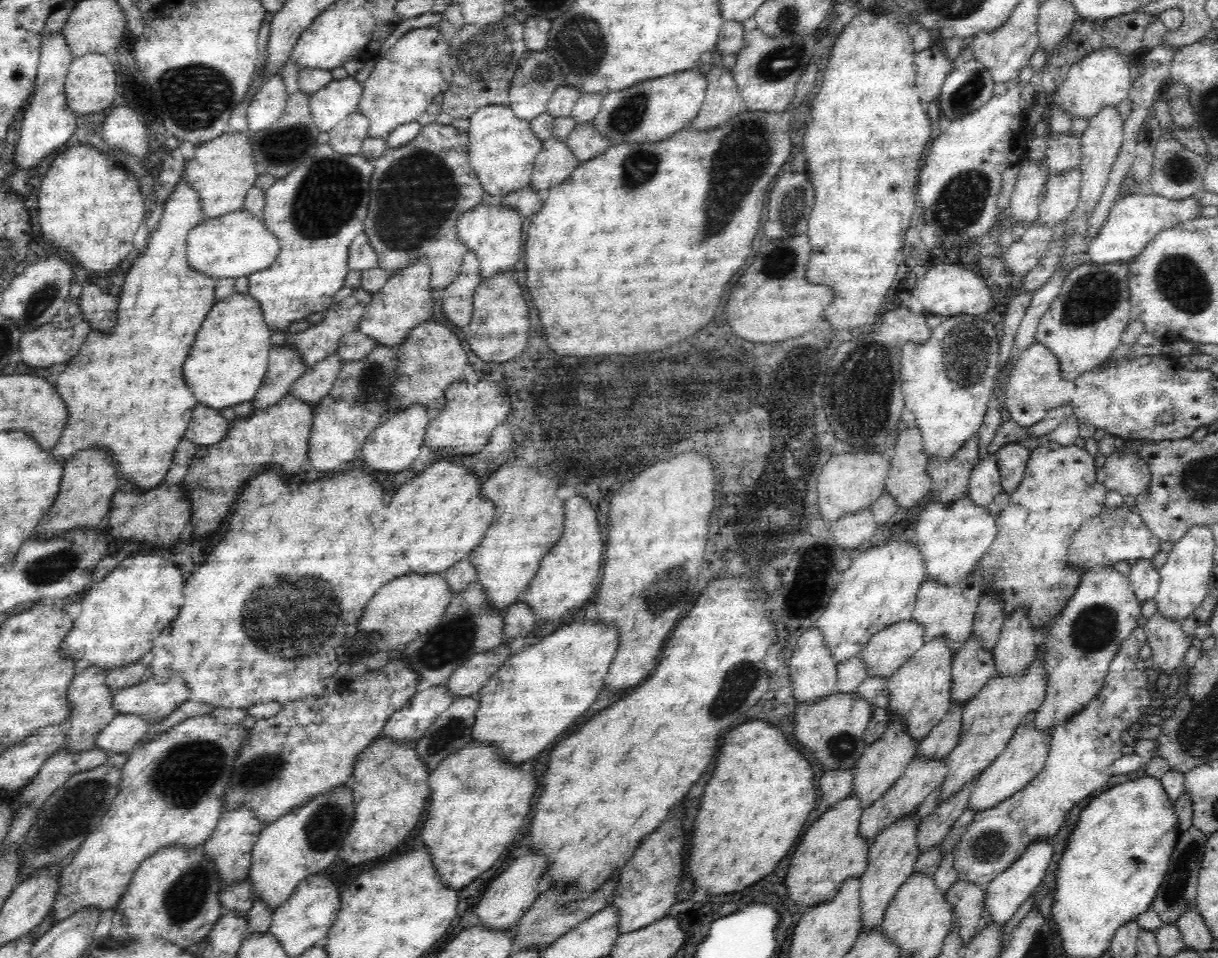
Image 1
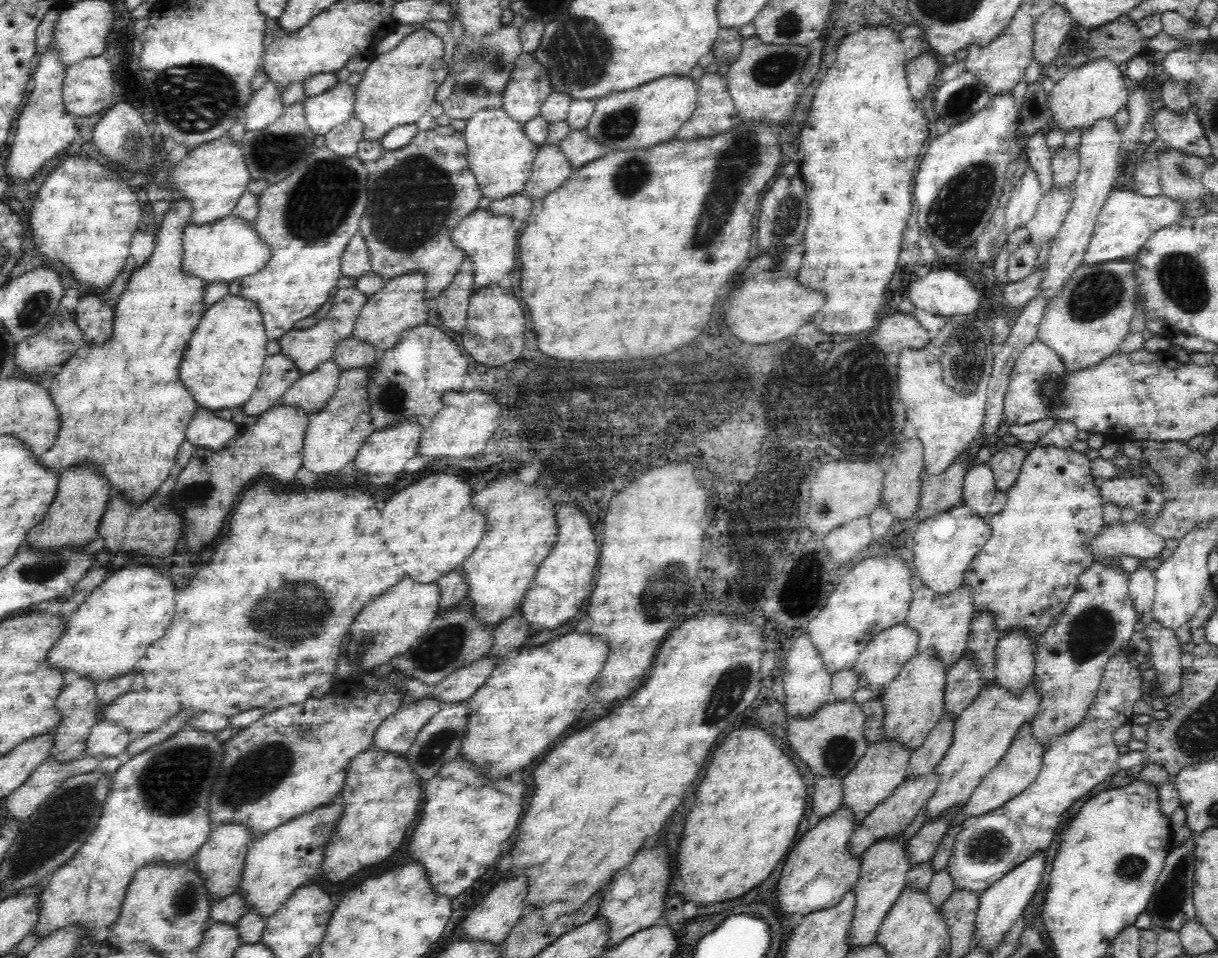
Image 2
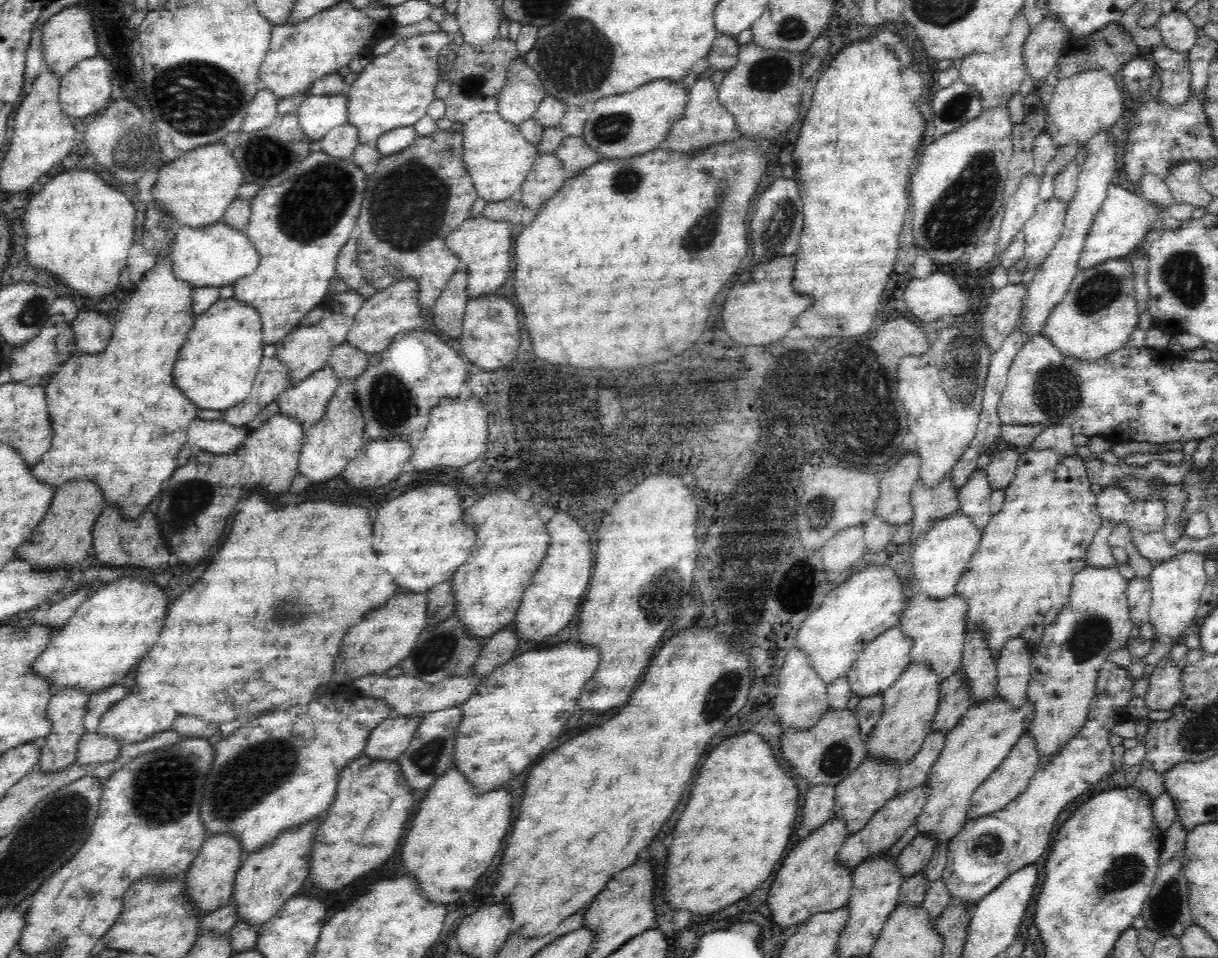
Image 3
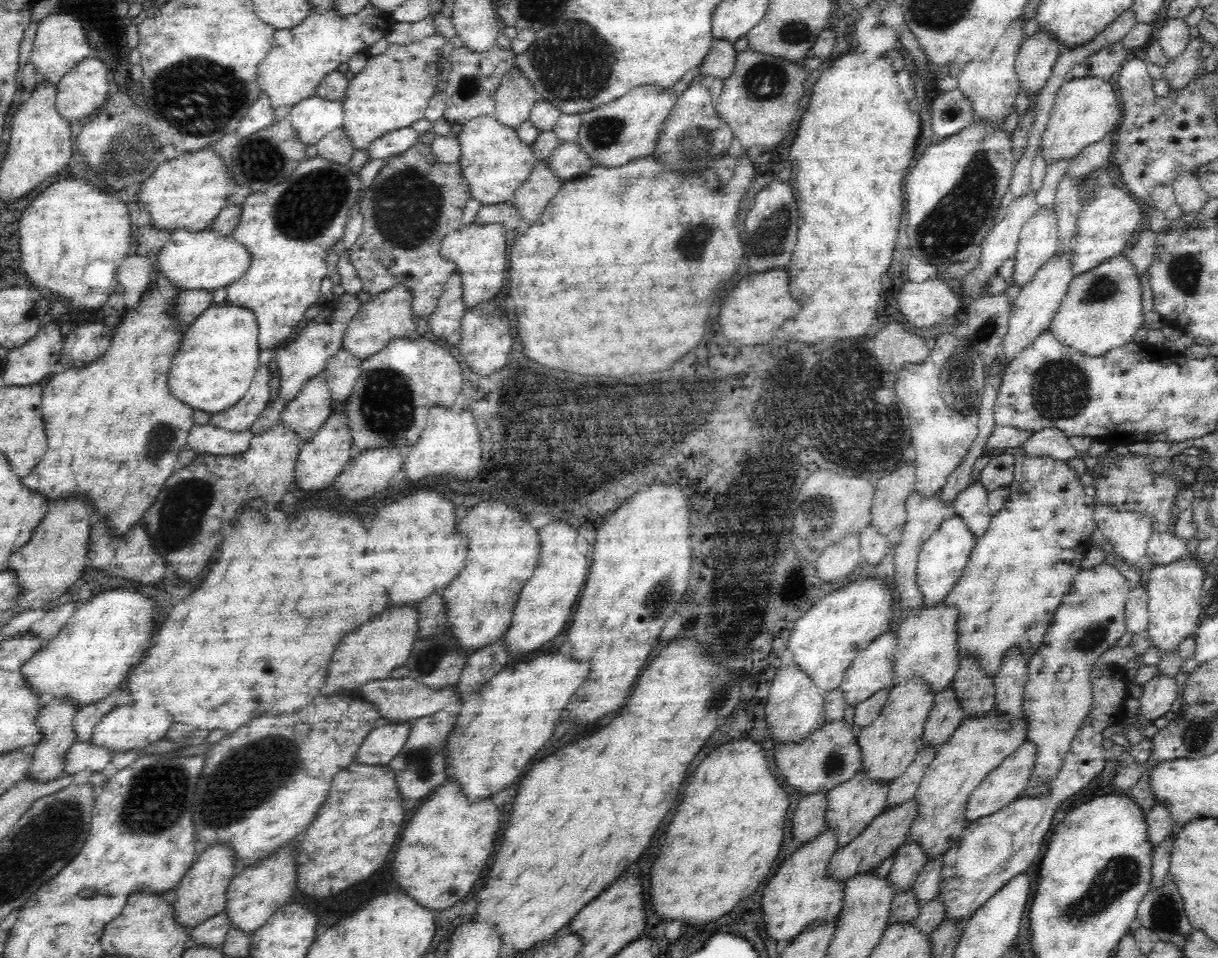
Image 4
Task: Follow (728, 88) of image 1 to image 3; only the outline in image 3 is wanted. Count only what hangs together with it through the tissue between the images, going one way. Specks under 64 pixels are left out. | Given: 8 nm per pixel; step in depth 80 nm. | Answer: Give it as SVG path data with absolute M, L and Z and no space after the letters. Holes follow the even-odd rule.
M710 77L698 78L689 88L688 108L684 109L683 116L672 124L664 142L659 148L666 148L672 151L695 152L700 148L709 148L714 145L721 145L734 137L736 121L731 112L724 109L718 101L718 84Z

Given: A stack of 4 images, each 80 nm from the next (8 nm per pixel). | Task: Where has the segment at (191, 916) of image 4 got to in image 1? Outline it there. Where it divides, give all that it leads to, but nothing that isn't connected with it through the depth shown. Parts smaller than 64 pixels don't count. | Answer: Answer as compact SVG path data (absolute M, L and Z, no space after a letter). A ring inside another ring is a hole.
M235 807L222 814L215 829L201 846L202 851L209 856L209 860L213 860L221 878L222 888L238 884L240 880L248 877L252 849L262 830L264 823L260 823L251 808Z

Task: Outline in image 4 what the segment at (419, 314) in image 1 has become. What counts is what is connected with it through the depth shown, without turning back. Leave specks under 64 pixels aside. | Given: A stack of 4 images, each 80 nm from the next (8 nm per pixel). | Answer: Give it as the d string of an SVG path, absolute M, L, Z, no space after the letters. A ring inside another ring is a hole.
M396 284L386 292L373 296L372 300L361 304L350 320L343 338L343 347L360 360L364 360L386 348L392 339L415 335L417 324L414 321L412 305L412 293L404 284Z

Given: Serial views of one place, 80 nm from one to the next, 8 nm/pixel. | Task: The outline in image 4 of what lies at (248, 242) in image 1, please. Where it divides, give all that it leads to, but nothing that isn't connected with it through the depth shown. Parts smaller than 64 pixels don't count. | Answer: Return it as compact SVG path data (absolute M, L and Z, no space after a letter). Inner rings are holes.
M210 225L200 232L190 232L185 228L175 229L168 244L157 253L156 271L167 276L173 286L181 290L201 289L214 292L244 276L249 265L248 249L237 243L232 234L220 234Z

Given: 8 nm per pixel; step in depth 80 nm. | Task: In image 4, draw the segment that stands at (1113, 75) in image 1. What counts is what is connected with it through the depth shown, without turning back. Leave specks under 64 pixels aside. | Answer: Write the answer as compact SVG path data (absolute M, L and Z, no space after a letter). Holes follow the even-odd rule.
M1086 76L1065 80L1064 84L1058 88L1041 138L1042 154L1044 154L1047 164L1062 160L1062 158L1074 158L1088 144L1100 142L1119 124L1122 115L1123 110L1116 97L1113 79Z

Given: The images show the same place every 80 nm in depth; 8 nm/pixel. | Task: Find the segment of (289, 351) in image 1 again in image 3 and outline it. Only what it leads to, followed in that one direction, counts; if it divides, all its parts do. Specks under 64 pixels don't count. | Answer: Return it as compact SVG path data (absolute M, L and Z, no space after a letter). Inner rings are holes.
M275 356L264 357L250 394L236 406L224 411L223 420L232 426L245 425L256 418L278 395L292 386L289 370Z

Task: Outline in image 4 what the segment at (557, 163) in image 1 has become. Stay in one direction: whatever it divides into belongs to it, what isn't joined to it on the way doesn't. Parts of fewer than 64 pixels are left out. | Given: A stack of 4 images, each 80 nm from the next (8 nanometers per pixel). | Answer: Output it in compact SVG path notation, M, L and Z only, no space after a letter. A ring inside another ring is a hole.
M547 159L535 160L528 178L515 192L513 206L528 224L534 224L561 186L562 181L553 174Z

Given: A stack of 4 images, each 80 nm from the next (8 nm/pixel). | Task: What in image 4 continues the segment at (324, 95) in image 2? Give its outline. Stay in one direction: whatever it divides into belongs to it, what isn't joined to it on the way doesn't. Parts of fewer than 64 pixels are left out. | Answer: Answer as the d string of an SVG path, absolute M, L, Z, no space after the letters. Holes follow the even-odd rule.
M312 96L292 107L288 118L291 120L297 138L305 144L318 144L329 132L340 128L344 122L342 101L330 101Z

